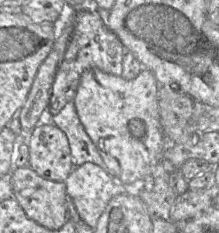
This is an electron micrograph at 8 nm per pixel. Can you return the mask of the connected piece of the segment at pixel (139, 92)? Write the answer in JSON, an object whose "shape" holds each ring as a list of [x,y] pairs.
{"shape":[[[97,68],[85,70],[80,77],[74,97],[78,117],[86,133],[97,147],[104,162],[104,168],[124,184],[134,184],[149,176],[163,160],[164,134],[158,105],[159,87],[154,74],[145,68],[131,80],[126,80],[121,75],[103,72]]]}

